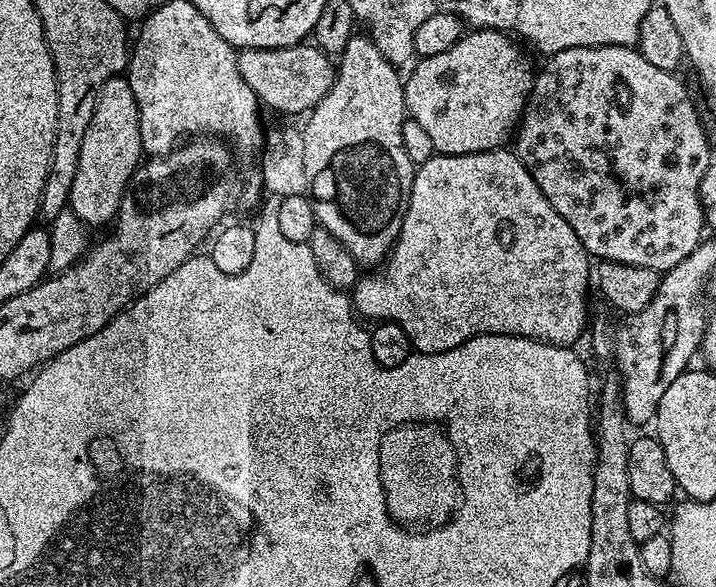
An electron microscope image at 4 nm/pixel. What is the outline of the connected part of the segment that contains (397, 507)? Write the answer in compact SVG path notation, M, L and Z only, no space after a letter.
M408 416L408 420L388 424L388 428L376 436L376 480L384 480L384 488L388 488L388 508L392 508L400 520L444 520L448 508L452 508L452 492L456 492L456 484L452 484L452 448L448 448L444 436L432 432L428 424L436 424L436 420L432 420L432 416Z

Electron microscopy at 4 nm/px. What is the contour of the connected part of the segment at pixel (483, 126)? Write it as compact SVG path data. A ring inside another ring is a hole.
M494 28L469 31L450 50L425 56L420 65L404 80L404 107L407 115L430 134L437 153L442 156L465 156L494 152L505 147L520 127L520 117L532 95L534 67L528 56L511 40L509 33Z

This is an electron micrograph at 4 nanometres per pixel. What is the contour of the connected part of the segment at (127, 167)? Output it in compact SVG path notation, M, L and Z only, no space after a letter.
M123 75L112 76L102 86L98 94L98 102L94 106L94 118L82 138L82 154L78 154L78 174L74 174L74 186L70 190L68 203L70 210L82 218L84 224L95 226L115 221L124 192L132 181L132 175L142 163L142 134L138 118L138 102L134 102L134 90L130 90L127 79Z

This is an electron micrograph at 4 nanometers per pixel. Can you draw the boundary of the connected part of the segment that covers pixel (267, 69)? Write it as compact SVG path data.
M308 42L291 44L285 48L245 48L238 55L238 70L242 70L242 78L246 78L246 86L254 90L261 105L265 109L273 108L276 112L289 112L296 116L299 112L311 113L317 104L326 98L326 94L336 85L336 69L333 57Z

